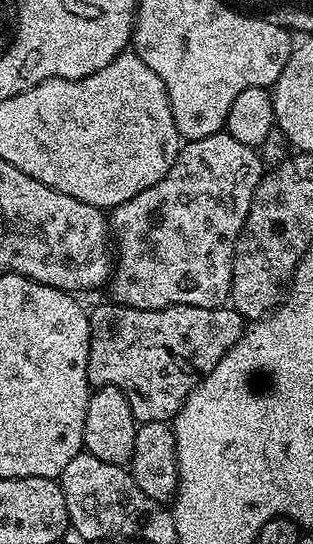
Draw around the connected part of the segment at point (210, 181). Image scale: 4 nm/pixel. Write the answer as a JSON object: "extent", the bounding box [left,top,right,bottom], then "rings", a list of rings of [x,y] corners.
{"extent":[108,130,264,310],"rings":[[[225,130],[208,138],[185,141],[168,174],[156,186],[148,186],[136,198],[128,198],[128,202],[109,209],[112,240],[118,243],[118,256],[116,252],[108,281],[113,303],[140,310],[160,310],[172,306],[221,308],[229,301],[234,247],[264,175],[258,155],[255,149],[236,142]]]}

